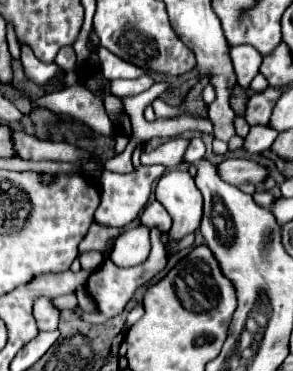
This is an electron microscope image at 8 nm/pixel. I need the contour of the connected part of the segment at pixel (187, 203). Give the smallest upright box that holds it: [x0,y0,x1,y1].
[154,170,202,240]

